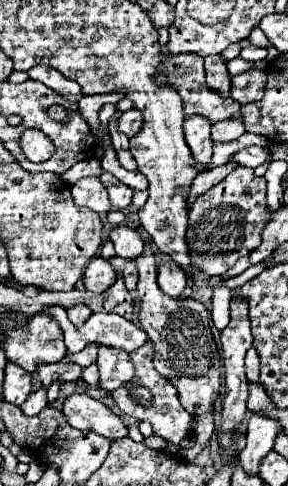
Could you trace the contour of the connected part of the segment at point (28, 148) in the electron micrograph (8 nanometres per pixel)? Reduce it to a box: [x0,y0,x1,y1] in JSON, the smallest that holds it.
[21,134,53,162]

